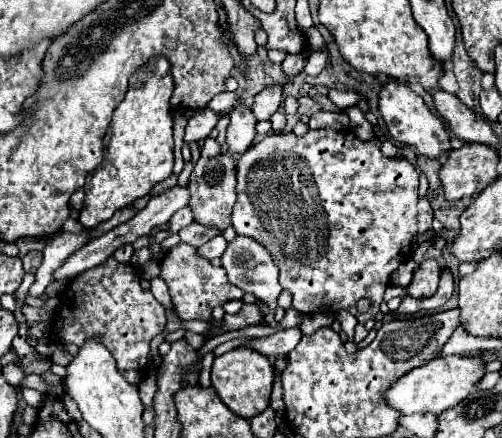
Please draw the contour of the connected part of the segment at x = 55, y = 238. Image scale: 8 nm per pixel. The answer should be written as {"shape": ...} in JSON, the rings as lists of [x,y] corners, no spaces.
{"shape":[[[59,231],[57,235],[49,235],[45,239],[45,249],[43,249],[43,263],[37,269],[37,279],[29,289],[31,297],[41,297],[45,293],[45,287],[53,281],[53,271],[71,255],[75,253],[79,247],[83,247],[87,243],[87,233],[83,231],[81,235],[73,235],[73,233],[65,233]]]}

